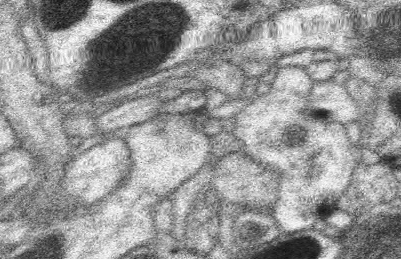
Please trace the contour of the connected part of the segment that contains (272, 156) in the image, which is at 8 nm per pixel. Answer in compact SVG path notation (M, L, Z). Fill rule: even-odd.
M286 63L283 67L279 67L275 78L269 83L267 92L255 95L250 103L230 120L234 128L228 142L249 158L264 164L269 170L278 174L277 200L269 212L274 217L279 232L293 234L313 229L317 220L331 214L339 196L349 186L355 168L362 160L359 148L349 140L345 126L341 126L339 122L333 122L333 126L325 122L317 124L305 118L309 94L316 84L305 68L291 67Z

